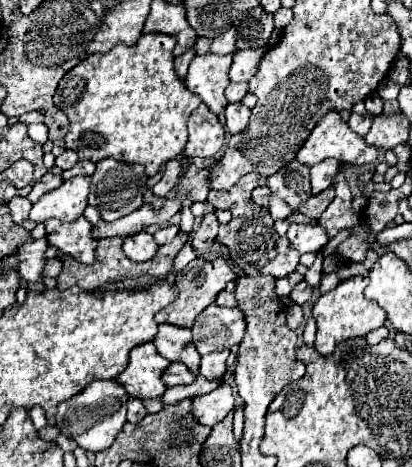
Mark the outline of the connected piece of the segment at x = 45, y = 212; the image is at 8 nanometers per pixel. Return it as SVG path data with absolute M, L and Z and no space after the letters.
M74 177L64 181L62 187L46 193L30 209L30 219L34 223L46 223L48 219L76 221L88 205L88 181L90 177Z

